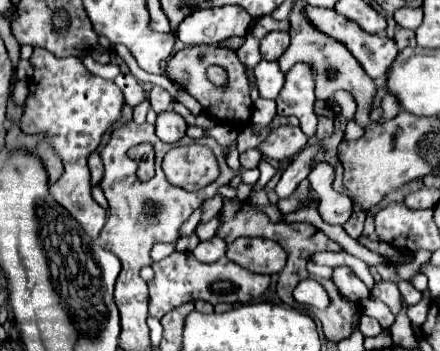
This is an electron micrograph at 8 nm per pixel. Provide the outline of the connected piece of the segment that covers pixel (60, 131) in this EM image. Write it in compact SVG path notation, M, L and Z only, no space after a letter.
M35 48L31 56L35 66L33 80L29 84L29 96L21 118L21 130L27 134L47 132L53 148L65 164L63 176L51 184L53 198L75 216L83 230L95 240L105 226L107 212L91 196L91 174L87 168L87 156L99 146L103 132L121 118L123 92L111 82L93 76L79 58L57 58L53 52Z

